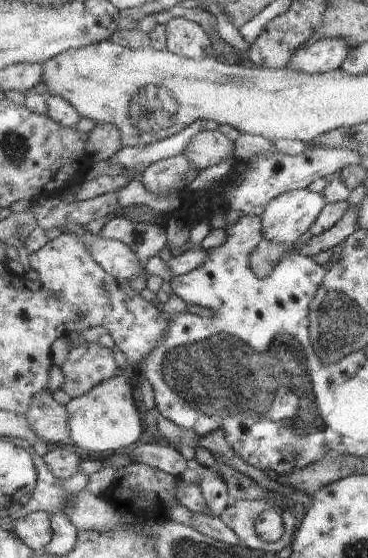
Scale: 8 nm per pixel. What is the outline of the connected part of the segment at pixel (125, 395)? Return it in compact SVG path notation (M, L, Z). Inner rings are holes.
M123 370L120 374L110 380L95 386L79 397L74 397L67 405L70 414L70 434L75 446L83 448L87 452L122 452L128 451L138 443L145 432L145 423L138 412L138 406L132 396L128 370Z

